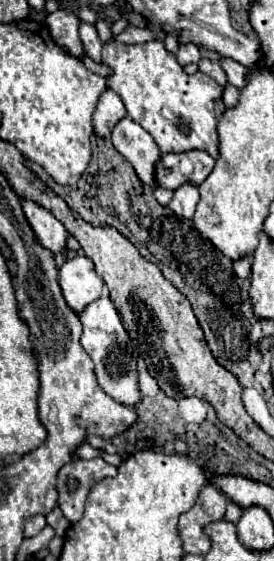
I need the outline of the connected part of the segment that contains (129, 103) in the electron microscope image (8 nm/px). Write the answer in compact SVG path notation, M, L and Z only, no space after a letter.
M110 40L104 44L102 64L112 70L106 78L108 88L124 100L128 116L154 138L162 154L206 150L210 156L218 156L218 118L214 106L222 100L224 88L210 76L202 72L186 74L162 40L144 44L120 44Z

